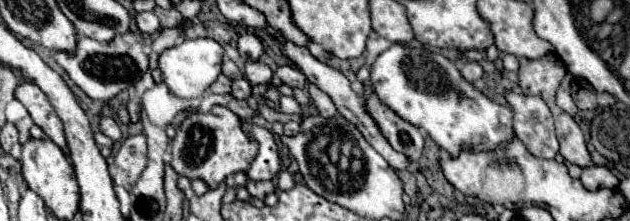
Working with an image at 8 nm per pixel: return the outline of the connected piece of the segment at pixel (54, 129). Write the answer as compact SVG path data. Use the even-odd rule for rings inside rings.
M22 81L16 87L16 99L28 109L30 117L34 119L34 123L38 127L44 129L44 133L66 151L66 139L64 139L64 129L62 129L62 121L58 119L54 107L50 105L48 97L42 93L42 89L38 85L34 85L32 81Z

